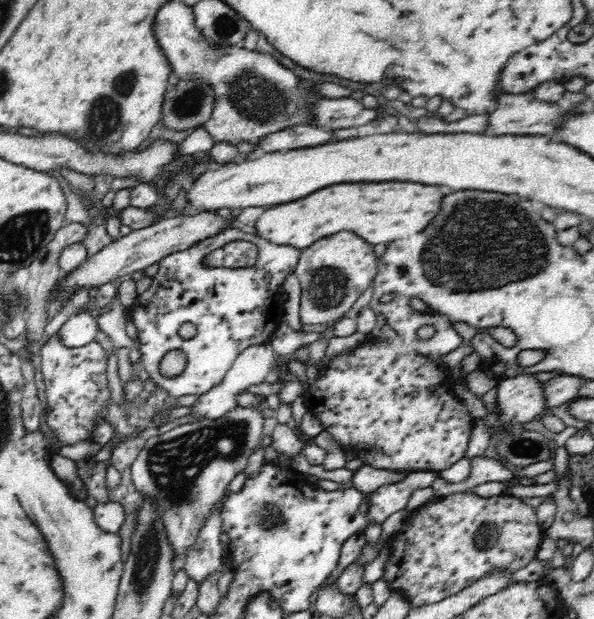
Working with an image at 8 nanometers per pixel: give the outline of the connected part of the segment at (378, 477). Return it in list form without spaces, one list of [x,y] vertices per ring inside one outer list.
[[[366,463],[356,468],[356,470],[353,470],[351,480],[347,486],[356,489],[356,491],[361,494],[361,501],[357,506],[358,517],[362,519],[363,515],[368,513],[368,501],[366,501],[368,494],[376,492],[380,486],[404,480],[404,475],[404,472],[396,470],[372,468]]]

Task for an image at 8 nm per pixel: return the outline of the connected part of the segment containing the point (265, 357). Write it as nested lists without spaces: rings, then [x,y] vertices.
[[[272,344],[263,346],[252,346],[246,348],[236,358],[230,367],[230,370],[224,374],[214,386],[211,386],[208,390],[205,390],[202,394],[199,394],[192,404],[189,405],[189,409],[185,414],[186,418],[195,418],[196,420],[218,420],[218,418],[224,418],[228,413],[232,412],[234,408],[238,408],[238,400],[236,396],[240,394],[248,393],[250,386],[258,386],[263,383],[268,376],[268,372],[271,371],[272,362],[276,354],[272,349]]]

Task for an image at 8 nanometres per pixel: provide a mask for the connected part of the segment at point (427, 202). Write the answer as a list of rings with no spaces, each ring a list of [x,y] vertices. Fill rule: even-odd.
[[[408,182],[328,186],[296,202],[264,210],[254,222],[255,236],[274,246],[300,249],[312,246],[312,242],[324,236],[350,230],[370,244],[386,244],[422,230],[432,220],[432,214],[436,214],[438,202],[446,192],[440,186],[424,188]]]

